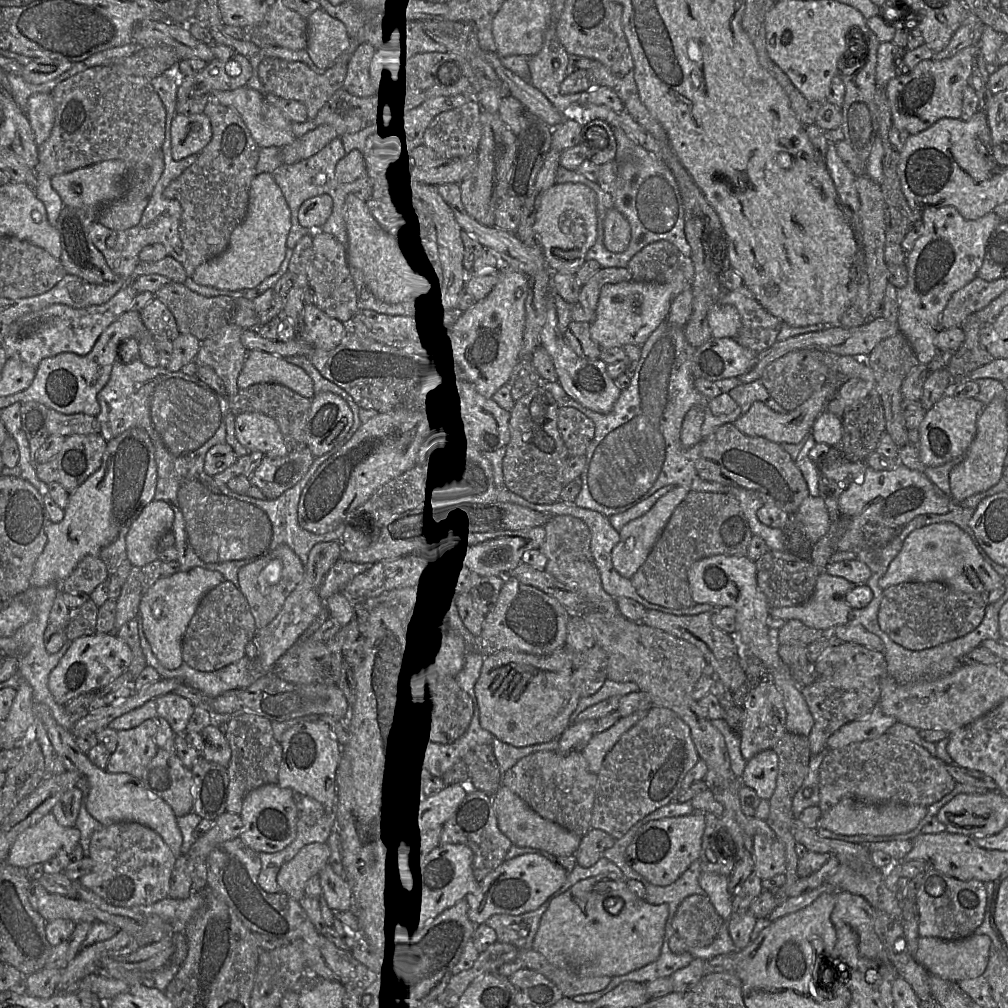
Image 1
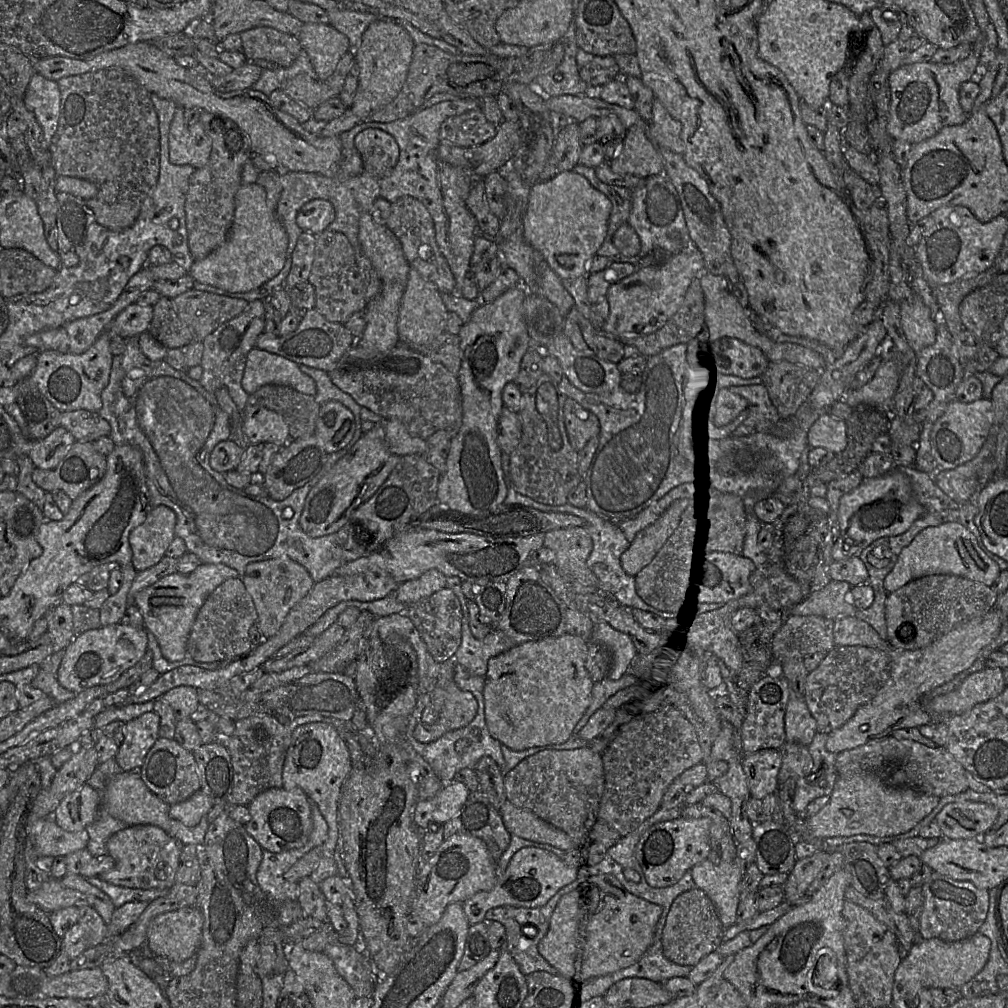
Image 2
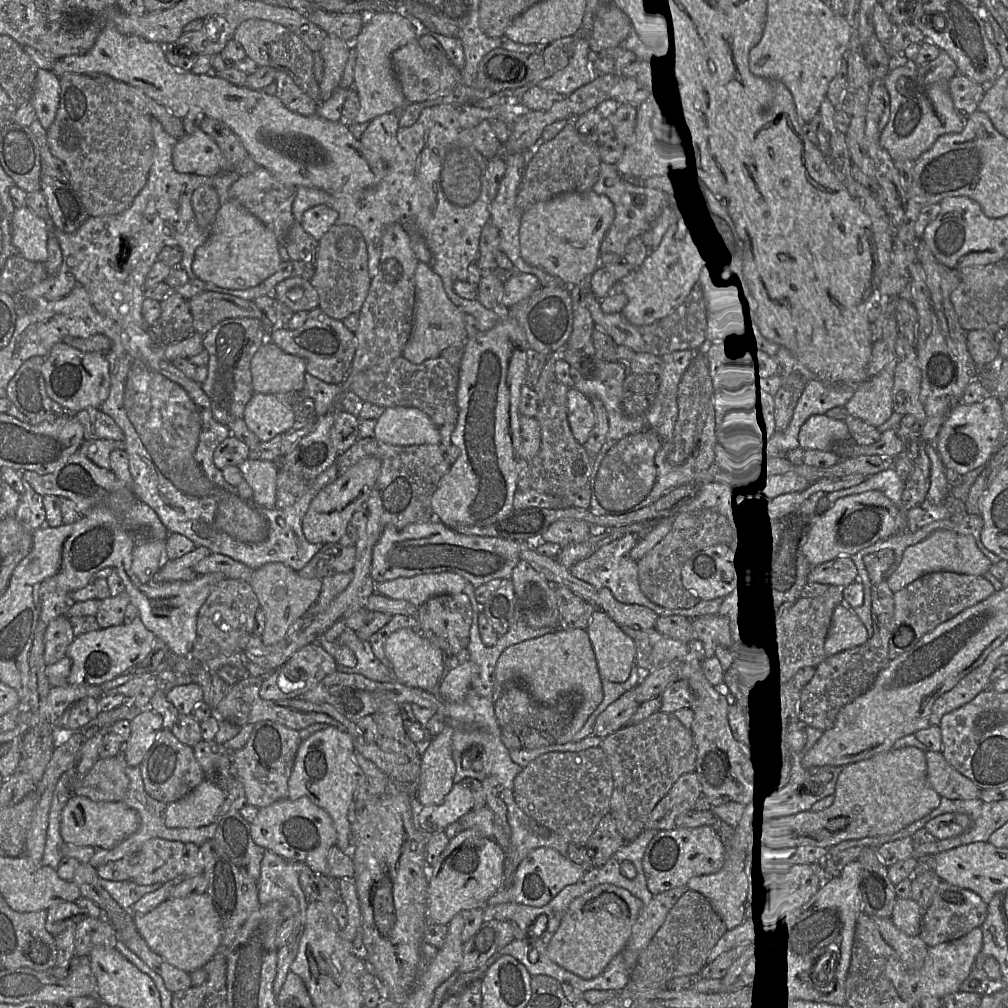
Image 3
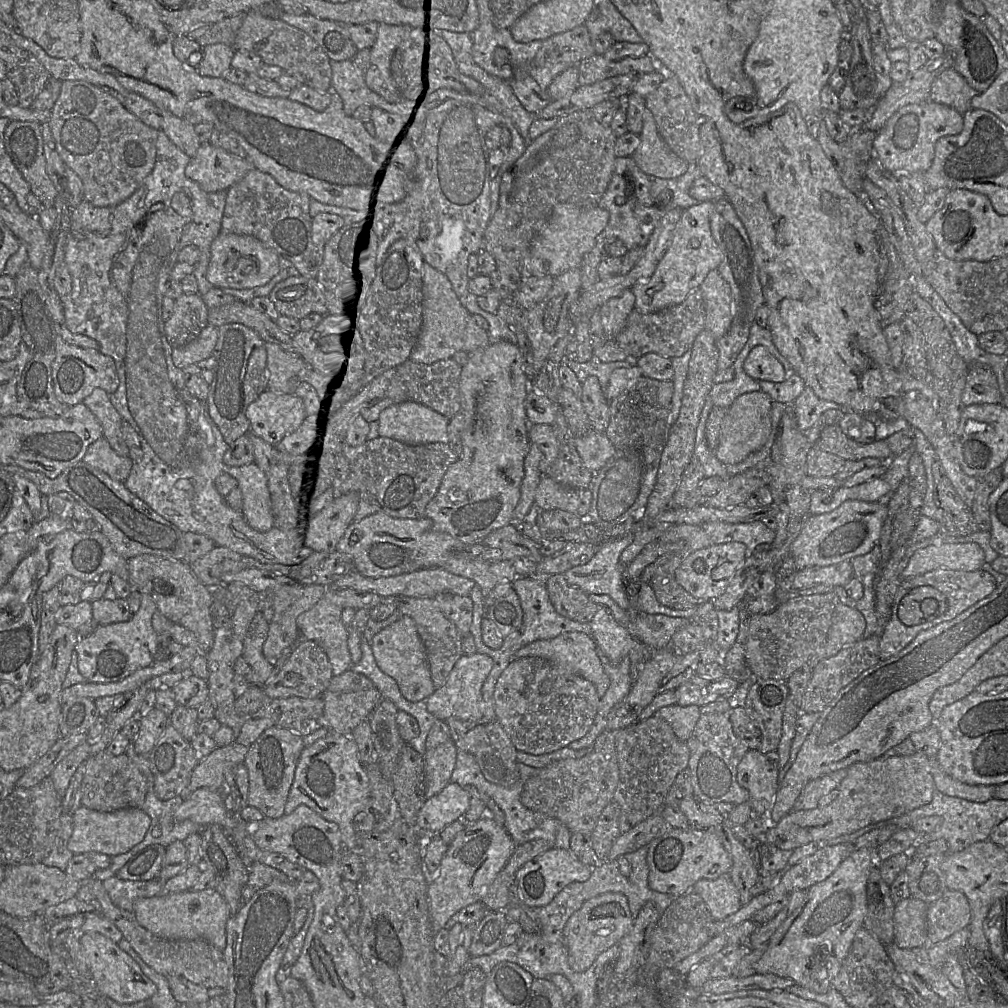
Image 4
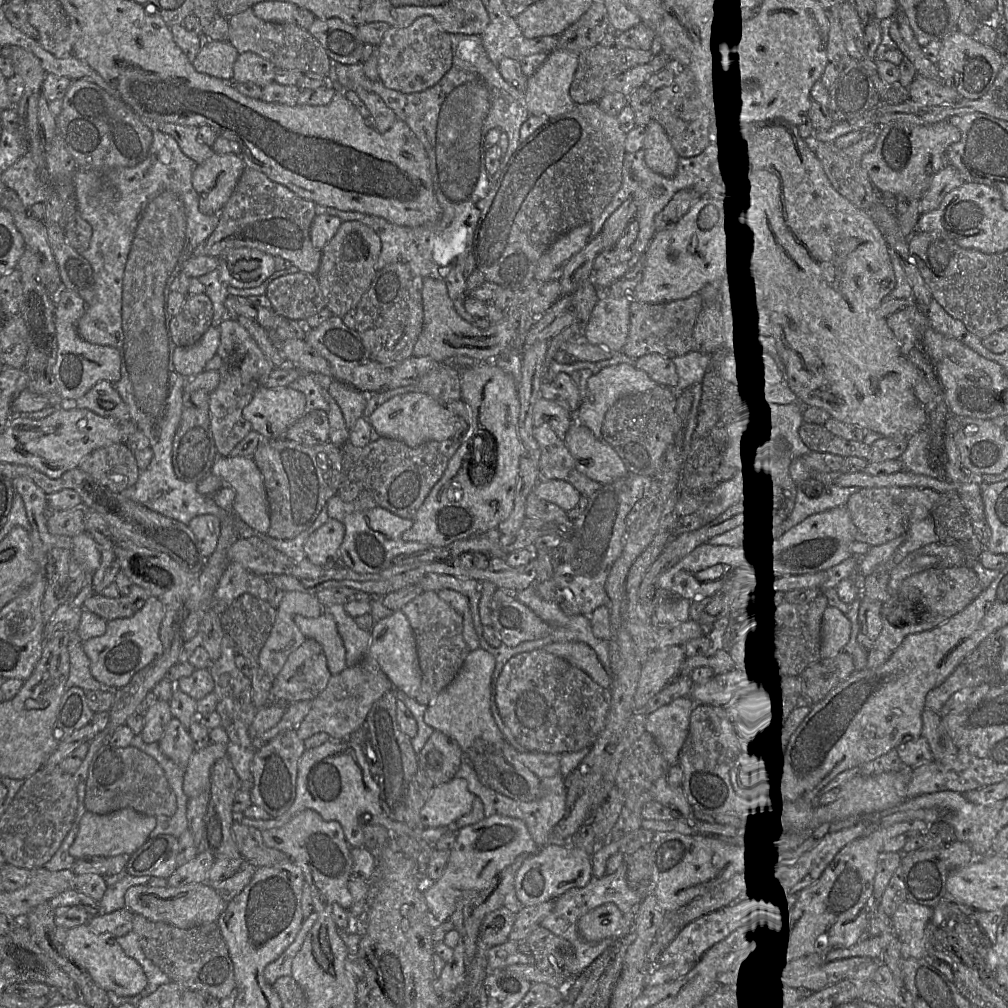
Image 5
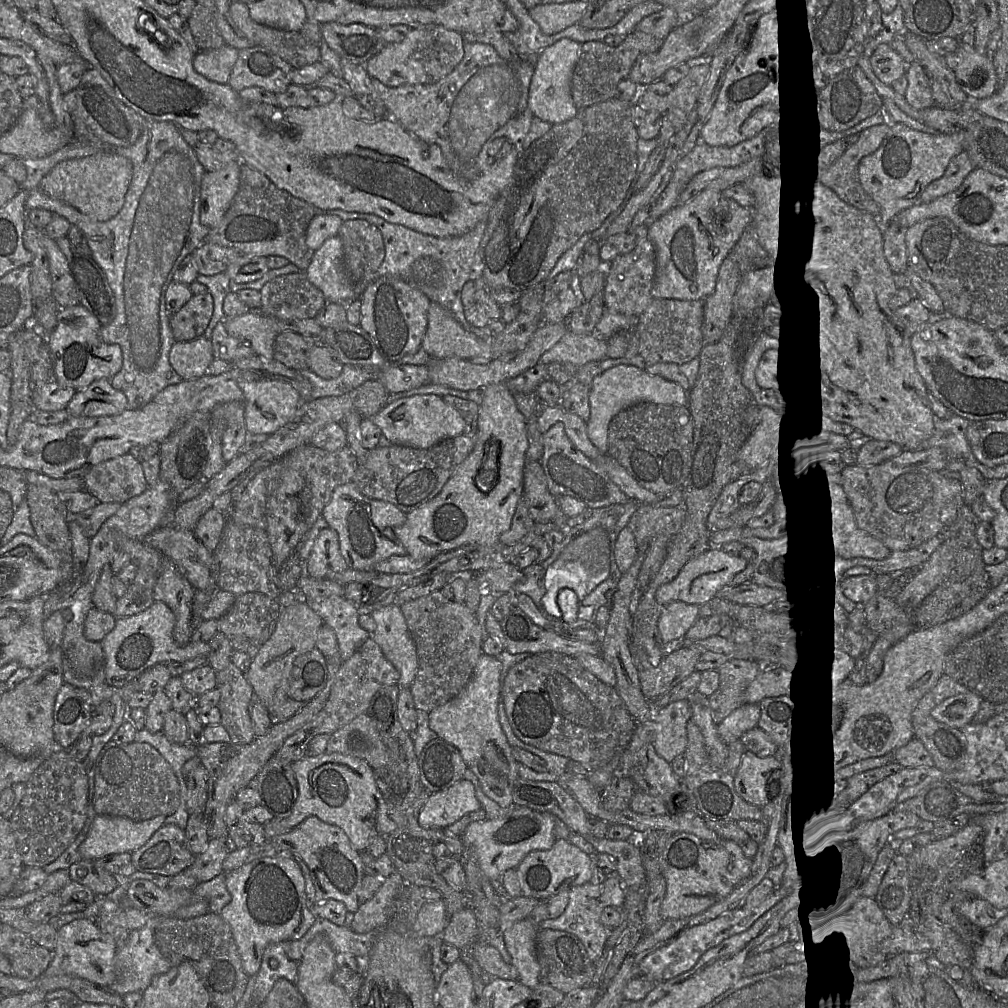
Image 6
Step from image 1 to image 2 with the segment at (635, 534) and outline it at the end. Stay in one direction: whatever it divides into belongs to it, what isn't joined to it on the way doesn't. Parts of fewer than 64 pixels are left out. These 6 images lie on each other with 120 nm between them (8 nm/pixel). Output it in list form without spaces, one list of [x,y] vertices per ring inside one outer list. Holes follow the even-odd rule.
[[[687,499],[673,502],[654,523],[635,536],[628,549],[620,557],[621,566],[627,574],[636,576],[652,561],[677,528],[689,502],[690,500]]]

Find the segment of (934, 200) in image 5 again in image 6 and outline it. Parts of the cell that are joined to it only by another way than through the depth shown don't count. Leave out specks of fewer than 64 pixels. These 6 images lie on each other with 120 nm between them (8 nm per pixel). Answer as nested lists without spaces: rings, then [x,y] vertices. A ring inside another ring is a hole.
[[[965,150],[962,151],[950,161],[944,174],[925,188],[920,202],[930,203],[955,191],[975,168],[968,153]]]

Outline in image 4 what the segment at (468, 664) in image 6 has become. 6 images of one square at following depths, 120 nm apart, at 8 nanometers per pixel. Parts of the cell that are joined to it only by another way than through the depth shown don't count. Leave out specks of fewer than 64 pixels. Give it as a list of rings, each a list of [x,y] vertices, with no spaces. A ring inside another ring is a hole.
[[[402,596],[398,599],[397,609],[402,615],[409,616],[414,620],[418,635],[426,649],[434,687],[435,689],[440,688],[445,684],[455,663],[463,656],[463,636],[435,605],[433,598]]]

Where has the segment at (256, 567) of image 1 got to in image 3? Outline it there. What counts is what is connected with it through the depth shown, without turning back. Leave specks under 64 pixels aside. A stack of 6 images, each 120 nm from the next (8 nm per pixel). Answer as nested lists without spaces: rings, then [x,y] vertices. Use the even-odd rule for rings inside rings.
[[[270,562],[255,569],[249,583],[266,616],[261,636],[265,645],[276,644],[285,637],[289,629],[317,600],[322,587],[321,579],[301,577],[297,571],[281,562]]]

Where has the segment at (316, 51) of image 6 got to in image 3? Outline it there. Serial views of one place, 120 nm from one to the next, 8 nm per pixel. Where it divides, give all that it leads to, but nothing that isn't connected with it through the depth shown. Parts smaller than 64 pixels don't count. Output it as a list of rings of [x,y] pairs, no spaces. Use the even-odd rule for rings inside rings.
[[[249,19],[236,28],[233,39],[242,45],[246,56],[254,61],[258,67],[267,66],[285,72],[304,93],[318,104],[321,103],[319,82],[313,73],[313,52],[294,32],[272,21]]]

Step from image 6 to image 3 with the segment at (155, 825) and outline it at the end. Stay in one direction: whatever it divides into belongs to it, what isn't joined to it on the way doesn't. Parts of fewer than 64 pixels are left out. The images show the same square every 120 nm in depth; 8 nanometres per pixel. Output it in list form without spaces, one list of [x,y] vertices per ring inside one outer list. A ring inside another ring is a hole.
[[[72,794],[62,812],[60,832],[64,843],[112,849],[134,834],[139,825],[139,814],[123,801],[93,801],[85,796]]]

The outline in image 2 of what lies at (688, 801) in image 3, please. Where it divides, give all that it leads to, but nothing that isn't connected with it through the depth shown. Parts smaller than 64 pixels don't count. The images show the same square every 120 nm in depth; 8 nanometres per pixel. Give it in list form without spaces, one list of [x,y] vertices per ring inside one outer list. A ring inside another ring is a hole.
[[[703,763],[686,770],[669,786],[660,808],[668,810],[683,807],[688,794],[706,781],[707,769]]]

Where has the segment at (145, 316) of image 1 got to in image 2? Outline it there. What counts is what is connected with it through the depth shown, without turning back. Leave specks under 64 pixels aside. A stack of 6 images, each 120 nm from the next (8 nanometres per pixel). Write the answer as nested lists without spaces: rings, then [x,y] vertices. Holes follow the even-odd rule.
[[[162,297],[153,306],[148,332],[167,349],[180,348],[192,342],[189,329],[177,316],[172,300]]]

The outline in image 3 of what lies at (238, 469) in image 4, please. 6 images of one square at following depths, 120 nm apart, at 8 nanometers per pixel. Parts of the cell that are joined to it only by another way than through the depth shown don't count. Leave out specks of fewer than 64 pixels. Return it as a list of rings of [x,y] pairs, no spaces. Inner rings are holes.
[[[247,459],[240,464],[239,469],[253,490],[252,501],[267,509],[275,507],[276,480],[278,463],[263,460]]]

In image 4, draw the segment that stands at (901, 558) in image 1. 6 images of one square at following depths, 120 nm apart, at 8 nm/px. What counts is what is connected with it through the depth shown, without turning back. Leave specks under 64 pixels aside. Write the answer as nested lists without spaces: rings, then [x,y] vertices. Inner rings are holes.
[[[976,543],[931,545],[917,550],[910,557],[901,572],[901,581],[939,568],[975,571],[984,563],[984,552]]]

